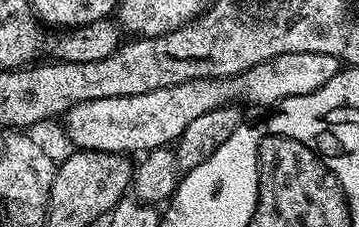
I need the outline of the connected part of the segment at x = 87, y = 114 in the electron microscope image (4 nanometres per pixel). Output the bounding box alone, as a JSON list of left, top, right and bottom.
[63,53,343,153]

